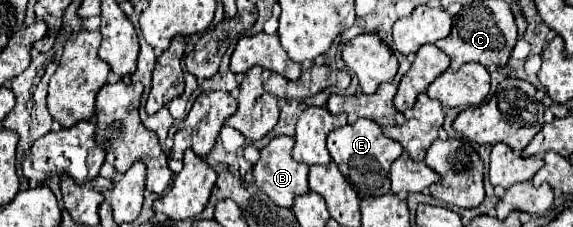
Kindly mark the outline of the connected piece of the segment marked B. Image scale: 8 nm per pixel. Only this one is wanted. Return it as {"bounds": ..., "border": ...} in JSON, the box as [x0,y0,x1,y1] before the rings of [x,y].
{"bounds":[255,137,309,207],"border":[[[275,137],[263,147],[259,161],[255,163],[255,183],[265,191],[279,207],[291,207],[297,195],[309,191],[305,163],[297,163],[291,157],[293,139]]]}

